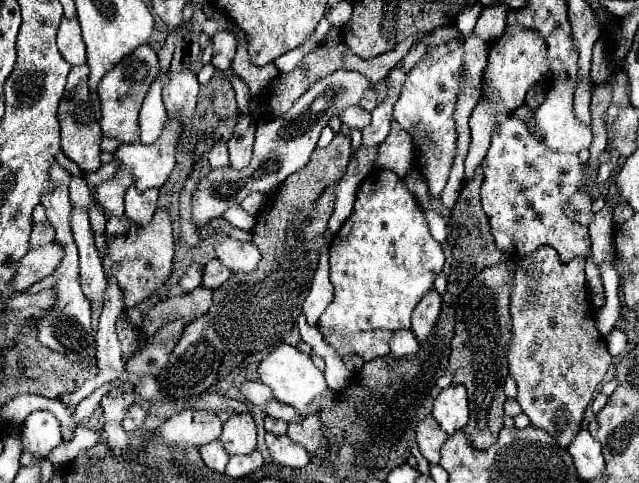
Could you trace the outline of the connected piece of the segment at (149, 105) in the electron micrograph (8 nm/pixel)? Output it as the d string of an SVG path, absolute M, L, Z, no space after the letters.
M168 71L160 73L154 79L154 83L150 85L150 91L146 93L146 99L142 103L142 109L140 109L140 131L142 131L140 141L146 145L154 143L160 137L160 133L168 121L168 115L166 115L166 109L162 103L162 89L166 83L168 83Z

